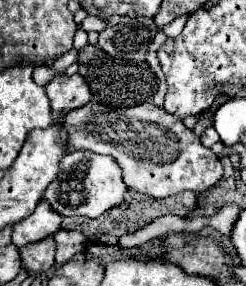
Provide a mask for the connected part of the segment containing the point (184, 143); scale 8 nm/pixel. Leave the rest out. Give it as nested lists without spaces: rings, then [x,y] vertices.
[[[87,103],[65,117],[71,149],[91,149],[111,155],[123,169],[123,181],[129,189],[155,199],[165,199],[183,191],[203,193],[217,185],[223,175],[217,155],[203,147],[199,137],[183,125],[181,119],[165,113],[163,107],[141,103],[135,107],[105,107]]]

